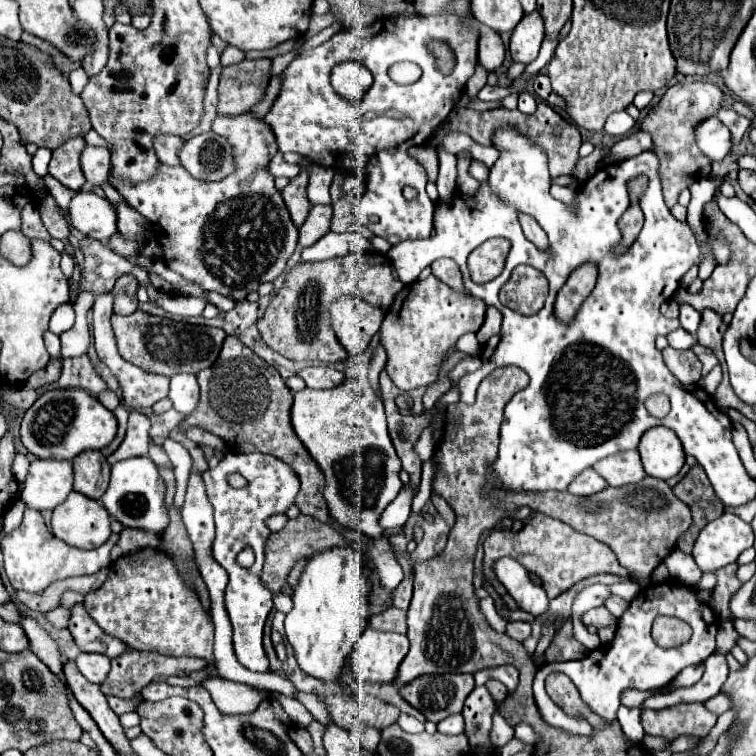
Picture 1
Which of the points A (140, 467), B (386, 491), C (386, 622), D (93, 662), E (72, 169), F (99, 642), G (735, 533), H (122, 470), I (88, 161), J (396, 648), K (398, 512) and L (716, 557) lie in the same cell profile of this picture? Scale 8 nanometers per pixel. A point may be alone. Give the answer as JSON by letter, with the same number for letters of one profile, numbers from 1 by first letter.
{"A":1,"B":2,"C":3,"D":4,"E":5,"F":6,"G":7,"H":1,"I":8,"J":9,"K":10,"L":7}

